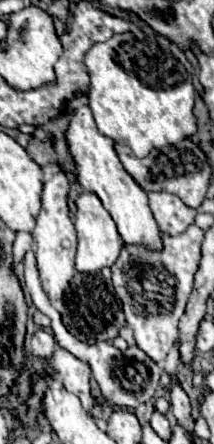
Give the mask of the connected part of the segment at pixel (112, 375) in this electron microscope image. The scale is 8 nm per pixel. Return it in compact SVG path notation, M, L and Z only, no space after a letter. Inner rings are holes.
M26 251L24 255L24 277L25 285L29 290L33 303L36 308L50 317L51 328L54 329L54 337L58 341L58 345L66 351L70 351L72 355L76 355L78 359L86 361L92 369L92 375L94 379L98 381L100 385L100 391L102 391L102 397L106 401L106 405L110 407L126 407L128 411L132 411L134 407L150 401L156 393L154 385L150 385L150 365L148 365L148 359L144 353L134 353L132 349L128 351L118 351L112 343L96 343L96 345L84 345L80 343L78 339L74 339L62 322L61 315L51 305L49 298L42 288L38 269L36 269L36 257L32 251Z

